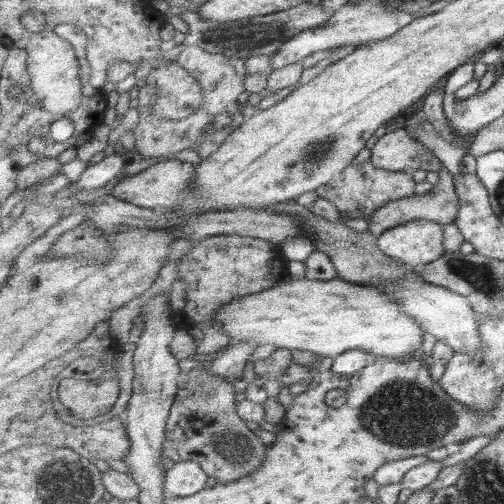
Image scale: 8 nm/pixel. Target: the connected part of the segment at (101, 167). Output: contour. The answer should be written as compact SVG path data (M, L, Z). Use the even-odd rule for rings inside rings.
M113 154L105 157L100 162L86 166L86 169L82 172L76 184L70 186L72 190L76 187L79 190L88 190L90 188L101 188L109 184L123 168L125 169L128 164L128 160L120 154Z

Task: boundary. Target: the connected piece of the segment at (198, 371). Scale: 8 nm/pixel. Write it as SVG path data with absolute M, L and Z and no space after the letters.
M201 364L183 373L180 392L167 424L162 466L168 470L177 463L195 461L209 477L225 484L250 476L260 469L265 457L268 457L268 445L242 421L237 411L239 397L228 379L202 369Z

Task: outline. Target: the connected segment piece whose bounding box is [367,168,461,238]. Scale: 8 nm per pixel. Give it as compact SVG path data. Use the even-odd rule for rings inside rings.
M443 168L438 174L440 179L433 185L431 192L395 200L389 202L387 206L379 208L379 210L369 218L370 225L367 231L379 238L386 230L415 219L435 221L441 223L443 226L453 224L457 218L457 214L461 212L461 202L459 201L459 195L457 195L457 190L454 185L455 177L451 176L451 172L449 172L447 168Z

